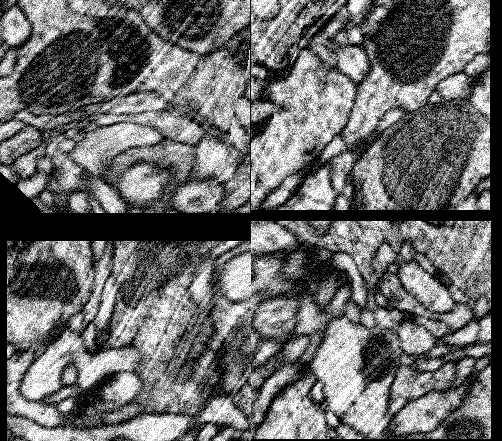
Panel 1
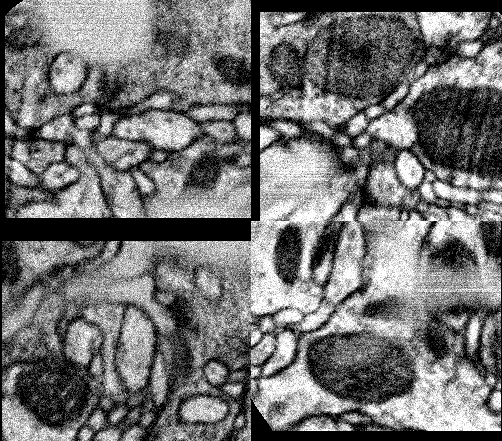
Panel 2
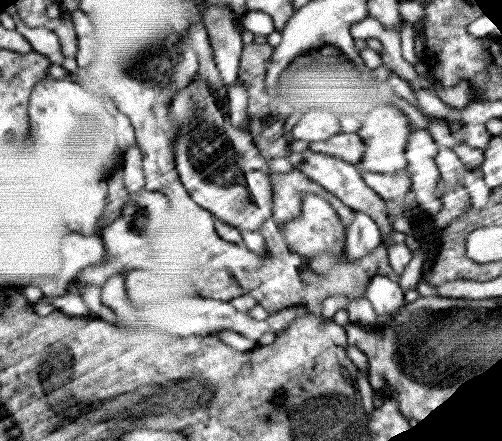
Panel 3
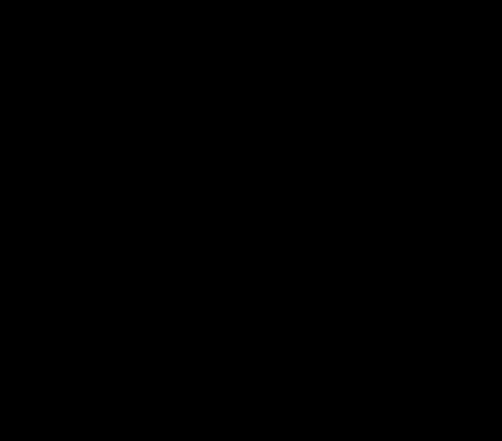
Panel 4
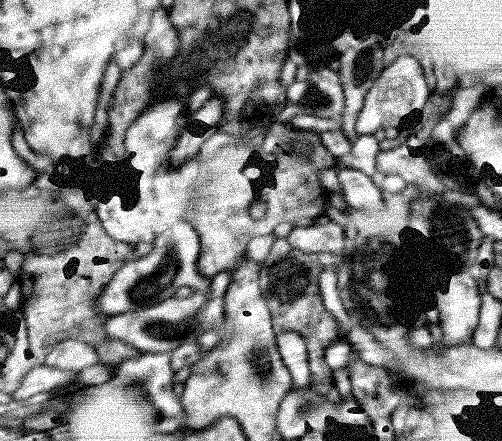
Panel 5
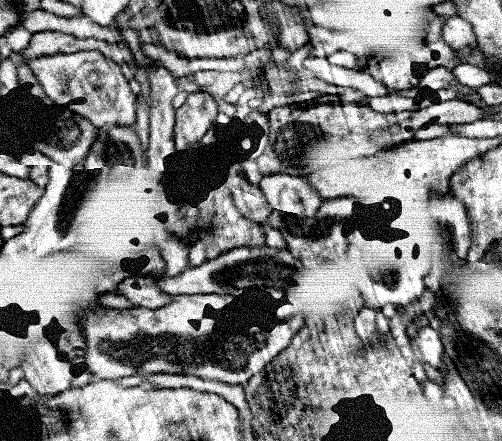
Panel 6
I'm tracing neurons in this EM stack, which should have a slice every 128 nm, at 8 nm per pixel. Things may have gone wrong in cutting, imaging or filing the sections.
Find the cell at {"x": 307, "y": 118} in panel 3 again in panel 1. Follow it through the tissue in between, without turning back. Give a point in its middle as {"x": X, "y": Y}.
{"x": 415, "y": 340}

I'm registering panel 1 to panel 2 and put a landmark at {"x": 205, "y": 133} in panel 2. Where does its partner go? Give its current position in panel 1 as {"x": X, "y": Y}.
{"x": 78, "y": 300}

